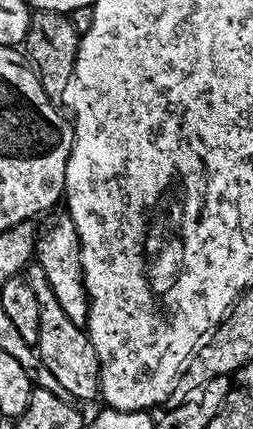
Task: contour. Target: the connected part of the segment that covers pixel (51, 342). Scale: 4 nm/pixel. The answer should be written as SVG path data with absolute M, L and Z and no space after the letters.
M40 263L29 264L26 275L30 286L34 286L34 294L38 294L38 342L34 347L40 353L46 370L58 378L73 401L97 399L100 396L100 363L87 331L66 318L66 310L62 310L58 298L54 298L54 290L50 290L46 270L42 270Z

